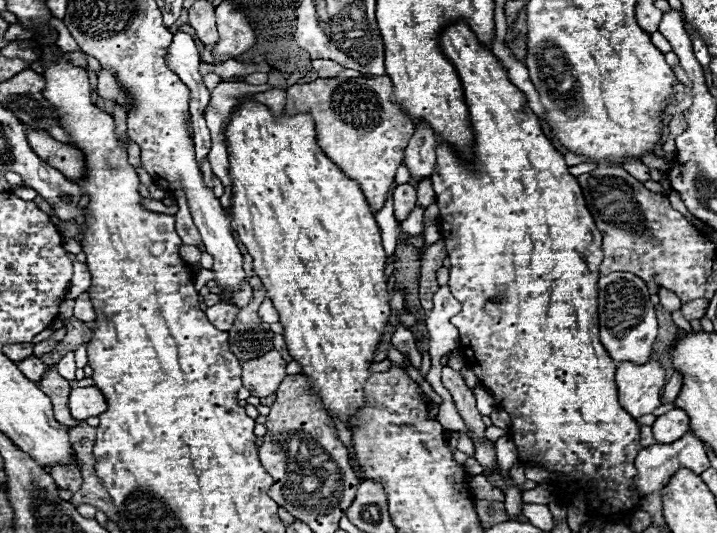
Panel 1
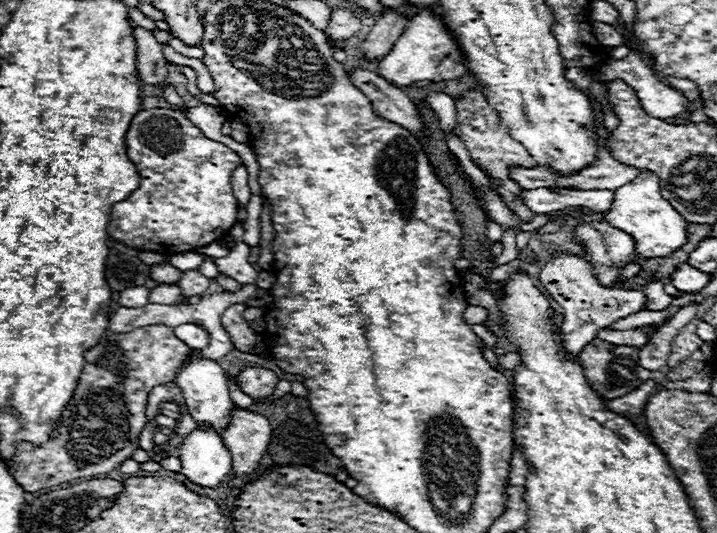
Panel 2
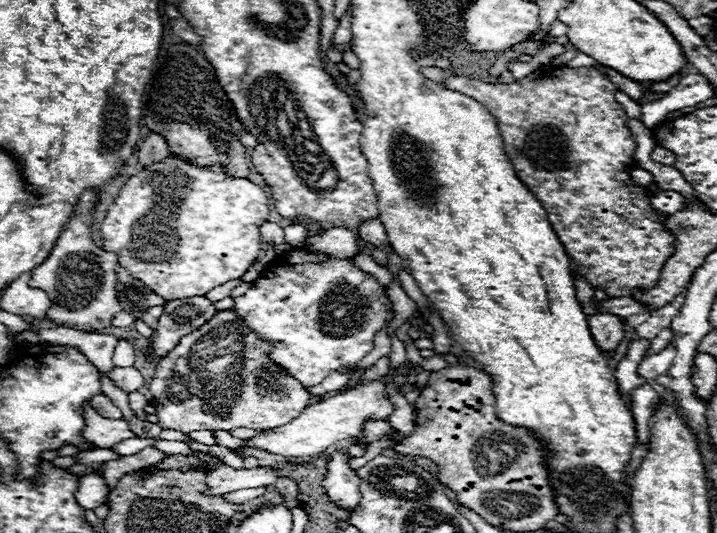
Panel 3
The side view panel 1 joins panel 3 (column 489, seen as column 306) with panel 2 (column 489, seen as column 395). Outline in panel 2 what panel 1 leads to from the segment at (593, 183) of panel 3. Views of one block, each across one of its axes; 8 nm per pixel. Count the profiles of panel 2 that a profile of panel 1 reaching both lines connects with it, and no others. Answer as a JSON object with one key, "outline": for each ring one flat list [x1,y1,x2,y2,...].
{"outline":[[476,86,476,88,466,90,460,98,454,100,454,104,456,104,456,126,454,126,454,134,464,142,466,150,470,152,470,158,472,158,484,172,488,172,490,176,494,176,494,178,500,180,500,184,492,186,492,190,496,192,496,196,500,196,500,198,508,204,508,208,512,208,512,212,516,212,516,216,520,216,520,220,522,220,524,224,526,224,526,222,532,222,536,214,534,214,528,206,524,206,524,204,518,200,518,196,520,196,522,192,526,192,526,190,520,188,514,180,510,180,510,168,512,168,512,166,520,166,520,168,532,168,532,166,534,166,534,168,536,168,538,162,524,150,524,146,522,146,518,140,514,140,514,138,510,136,508,128,500,124,500,116,498,116,498,112,488,104,488,100,486,100,482,88]]}

